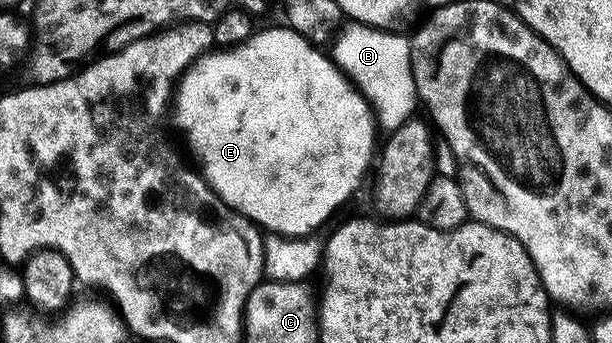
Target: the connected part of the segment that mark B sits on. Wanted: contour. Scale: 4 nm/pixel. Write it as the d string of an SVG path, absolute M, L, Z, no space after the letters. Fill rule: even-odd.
M352 21L337 34L330 47L330 55L352 86L363 95L372 108L375 122L383 130L385 127L385 132L394 132L413 118L415 111L412 110L418 107L418 100L407 34L381 31L379 27L367 27L364 23Z

